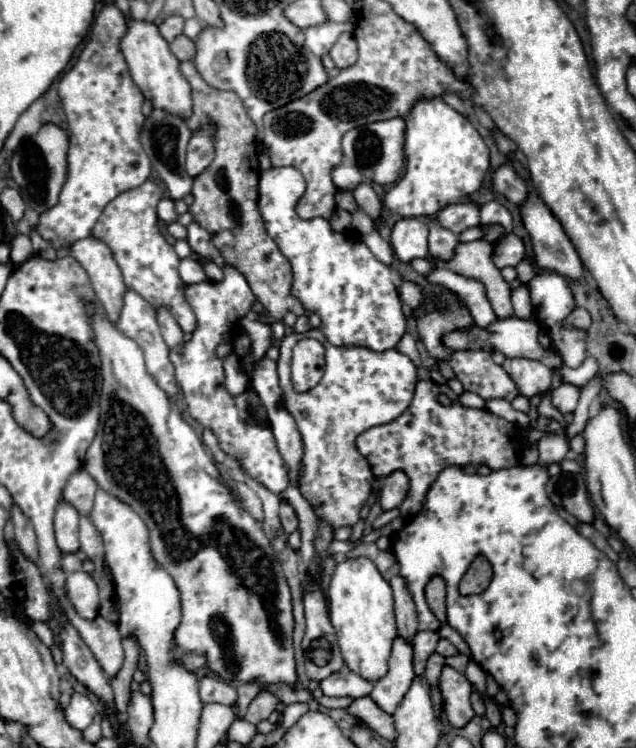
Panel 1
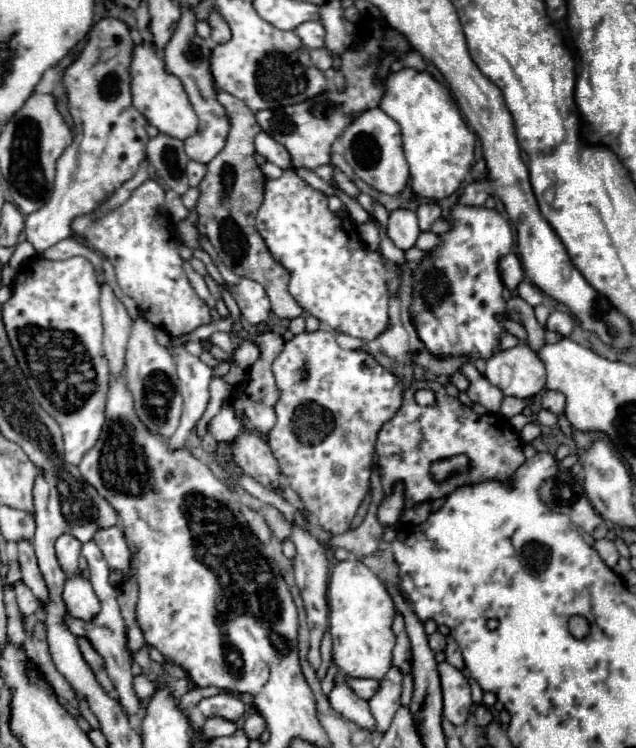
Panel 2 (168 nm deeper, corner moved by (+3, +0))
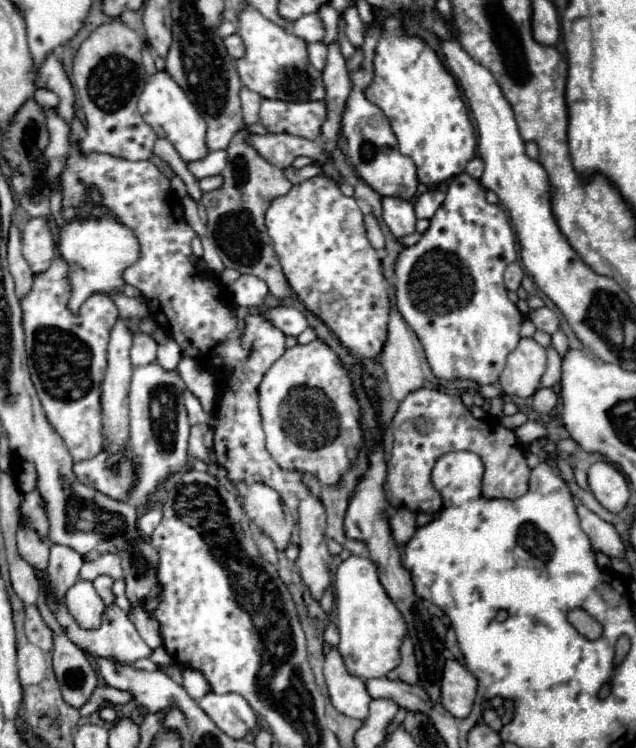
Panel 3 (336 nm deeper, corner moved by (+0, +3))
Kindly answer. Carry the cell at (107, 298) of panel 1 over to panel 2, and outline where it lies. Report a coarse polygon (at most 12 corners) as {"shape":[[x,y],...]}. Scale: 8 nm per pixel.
{"shape":[[102,286],[104,356],[110,376],[122,376],[132,328],[124,304]]}

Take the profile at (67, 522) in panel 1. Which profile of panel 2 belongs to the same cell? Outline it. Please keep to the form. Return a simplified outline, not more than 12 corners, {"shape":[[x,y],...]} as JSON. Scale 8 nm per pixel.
{"shape":[[68,534],[56,540],[56,558],[66,576],[78,572],[80,542]]}

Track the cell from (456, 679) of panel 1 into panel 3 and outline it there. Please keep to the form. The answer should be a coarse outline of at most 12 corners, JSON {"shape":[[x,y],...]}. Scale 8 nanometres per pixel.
{"shape":[[459,661],[443,671],[441,703],[457,719],[473,707],[477,681]]}

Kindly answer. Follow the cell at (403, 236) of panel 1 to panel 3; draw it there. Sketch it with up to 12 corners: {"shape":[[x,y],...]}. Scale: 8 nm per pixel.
{"shape":[[383,197],[383,221],[397,239],[415,233],[409,201]]}

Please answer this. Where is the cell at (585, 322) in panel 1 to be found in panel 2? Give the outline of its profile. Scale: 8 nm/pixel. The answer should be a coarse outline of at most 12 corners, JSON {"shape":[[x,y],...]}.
{"shape":[[552,312],[546,330],[568,336],[574,318],[566,312]]}

